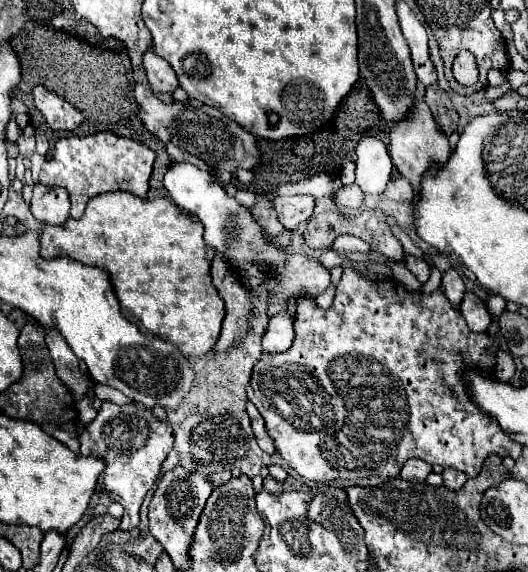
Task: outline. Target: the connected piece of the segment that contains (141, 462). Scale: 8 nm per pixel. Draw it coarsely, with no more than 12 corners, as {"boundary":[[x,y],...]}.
{"boundary":[[102,402],[80,452],[106,462],[100,484],[122,500],[118,530],[172,450],[174,430],[142,404]]}

